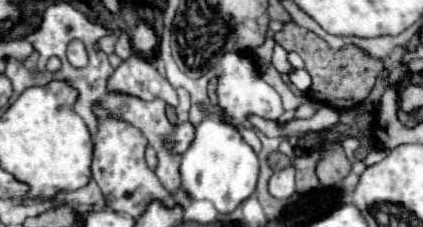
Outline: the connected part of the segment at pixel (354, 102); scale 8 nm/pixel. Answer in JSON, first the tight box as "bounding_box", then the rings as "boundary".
{"bounding_box":[274,22,384,108],"boundary":[[[290,22],[284,26],[282,32],[274,34],[274,40],[286,50],[286,52],[296,52],[304,58],[306,62],[306,70],[312,78],[312,86],[306,92],[296,92],[298,96],[308,96],[314,102],[326,104],[332,108],[332,94],[348,94],[348,108],[350,106],[358,106],[360,102],[364,102],[370,94],[370,90],[374,88],[374,82],[378,78],[378,74],[384,70],[382,60],[368,56],[364,50],[356,48],[356,46],[342,46],[340,50],[332,50],[322,38],[318,38],[314,32]]]}

